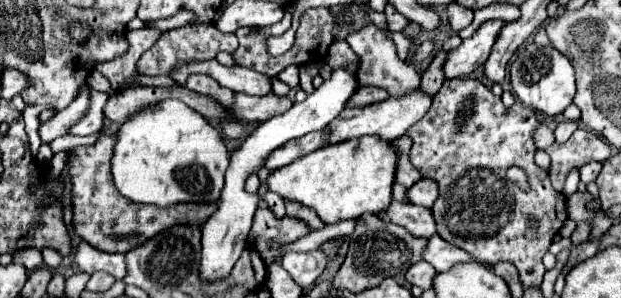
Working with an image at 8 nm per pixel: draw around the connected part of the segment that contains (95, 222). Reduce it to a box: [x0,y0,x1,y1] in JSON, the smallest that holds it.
[66,135,218,253]

